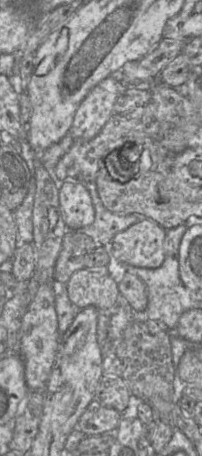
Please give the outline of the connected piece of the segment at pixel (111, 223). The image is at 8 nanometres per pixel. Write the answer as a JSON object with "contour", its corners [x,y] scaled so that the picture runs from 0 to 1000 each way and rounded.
{"contour":[[[470,397],[426,399],[416,406],[455,436],[470,480],[446,496],[381,502],[381,507],[431,513],[475,533],[535,539],[579,511],[624,504],[698,480],[678,469],[609,471],[545,465],[505,447]]]}

